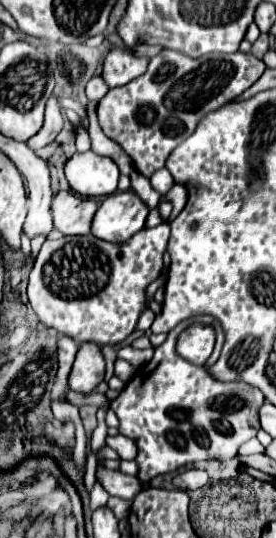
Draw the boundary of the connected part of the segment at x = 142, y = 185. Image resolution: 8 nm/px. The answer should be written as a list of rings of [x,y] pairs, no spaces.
[[[133,170],[133,172],[129,174],[129,178],[131,178],[131,190],[133,190],[149,208],[155,208],[155,206],[159,204],[159,200],[161,200],[161,194],[151,188],[149,178],[145,178],[145,176],[139,174],[137,170]]]

